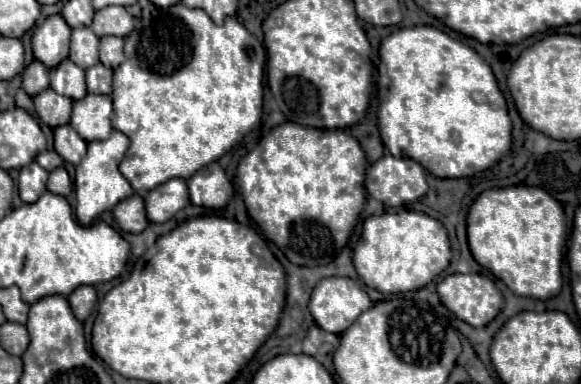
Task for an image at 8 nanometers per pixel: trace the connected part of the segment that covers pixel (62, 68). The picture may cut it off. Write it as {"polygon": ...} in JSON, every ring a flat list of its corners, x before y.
{"polygon":[[70,59,62,61,58,67,50,71,50,87,56,93,62,93,74,101,86,97,86,83,84,83,84,71,72,63]]}

